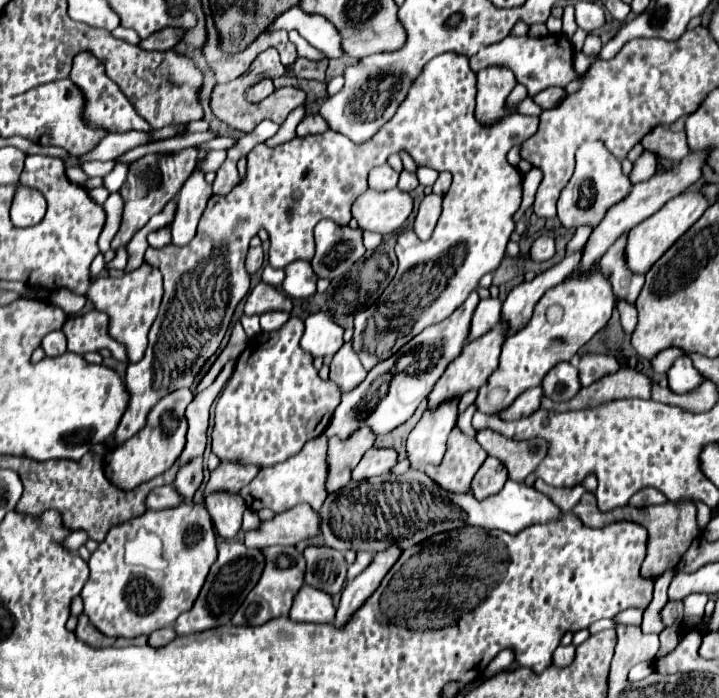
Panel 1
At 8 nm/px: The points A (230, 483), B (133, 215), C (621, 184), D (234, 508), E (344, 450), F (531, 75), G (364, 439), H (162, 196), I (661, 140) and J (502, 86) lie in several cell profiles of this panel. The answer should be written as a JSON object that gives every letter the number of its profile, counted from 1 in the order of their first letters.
{"A":1,"B":2,"C":3,"D":4,"E":5,"F":6,"G":5,"H":2,"I":7,"J":8}

